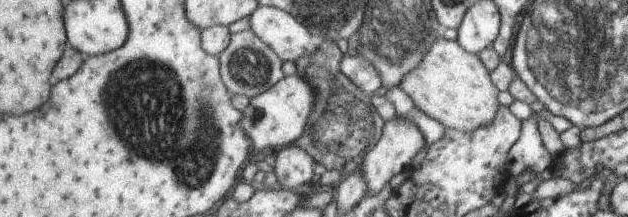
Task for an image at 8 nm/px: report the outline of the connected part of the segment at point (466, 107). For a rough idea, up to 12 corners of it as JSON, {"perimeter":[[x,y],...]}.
{"perimeter":[[444,36],[400,87],[446,128],[473,132],[498,114],[477,54]]}

